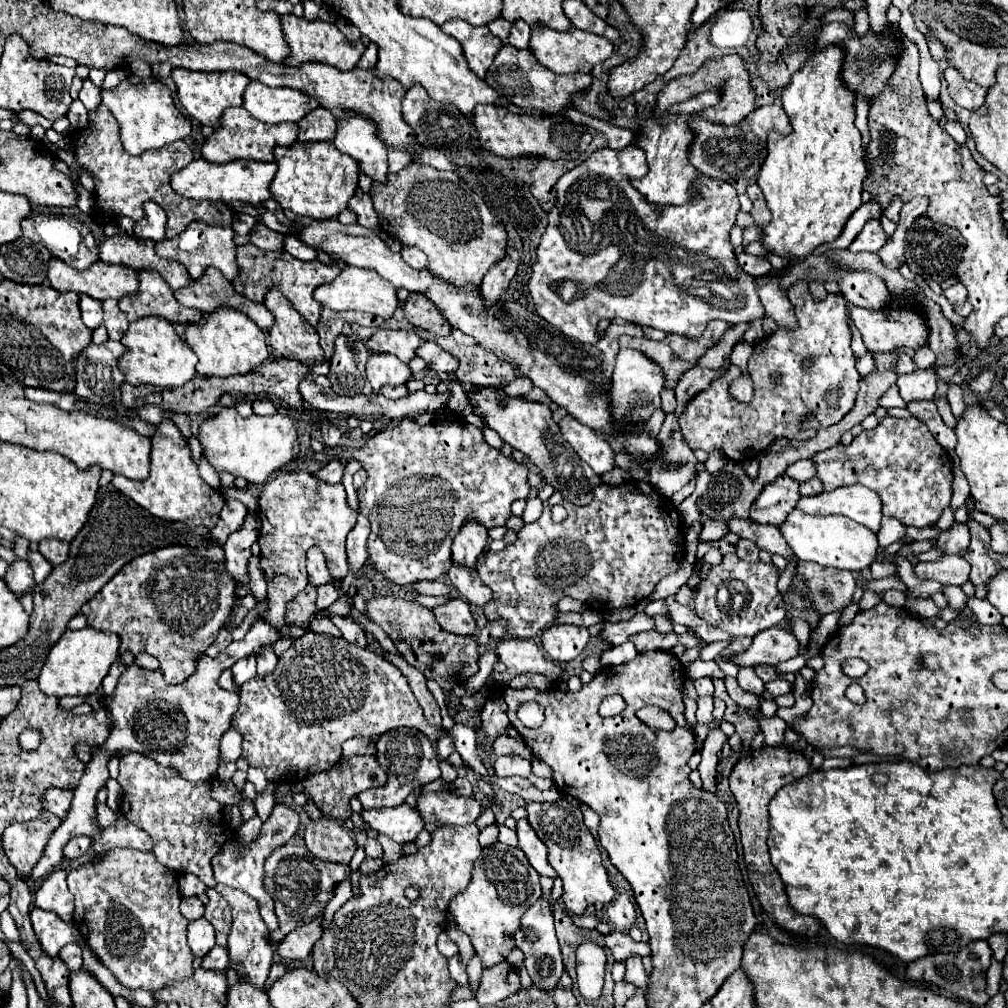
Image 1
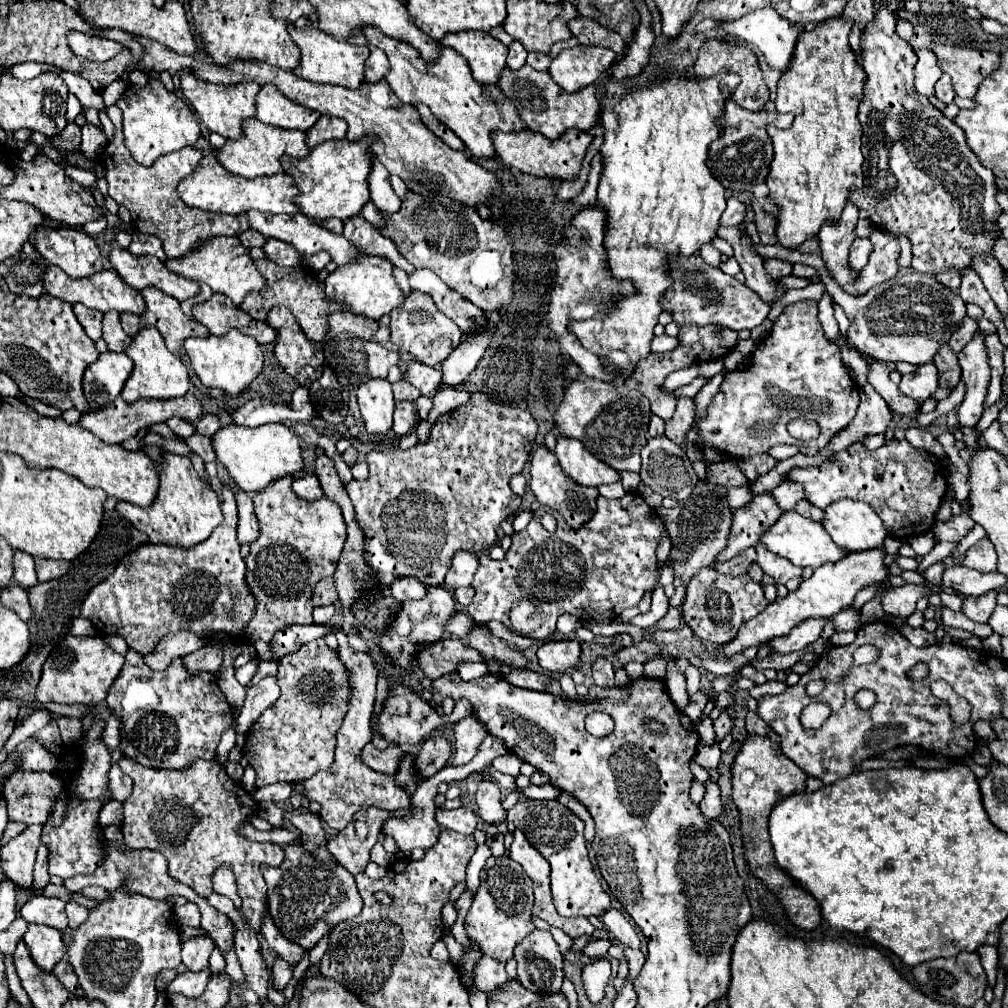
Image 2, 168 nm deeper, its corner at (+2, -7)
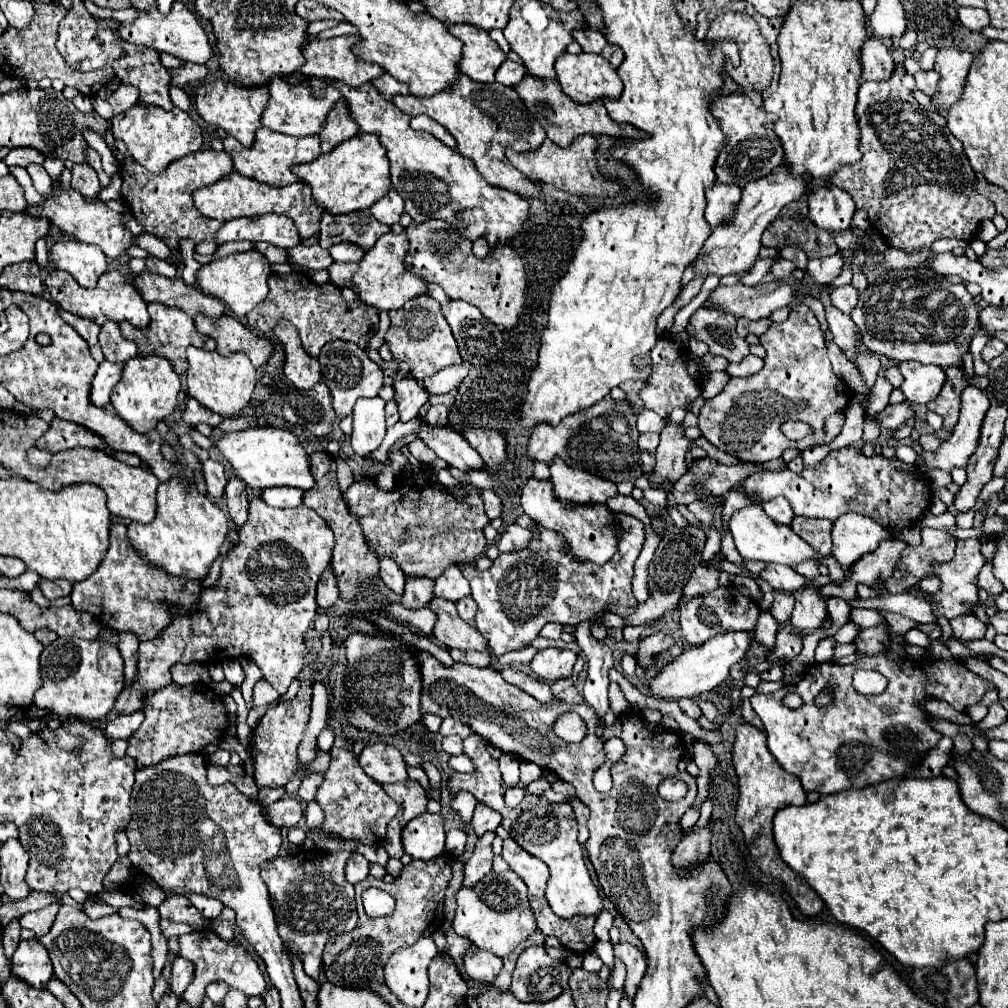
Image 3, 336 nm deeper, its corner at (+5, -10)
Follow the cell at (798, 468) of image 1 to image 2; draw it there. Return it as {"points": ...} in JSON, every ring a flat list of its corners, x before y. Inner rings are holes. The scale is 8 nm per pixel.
{"points":[[783,480,771,494,783,510,793,510,793,506,803,498,803,486,799,482]]}

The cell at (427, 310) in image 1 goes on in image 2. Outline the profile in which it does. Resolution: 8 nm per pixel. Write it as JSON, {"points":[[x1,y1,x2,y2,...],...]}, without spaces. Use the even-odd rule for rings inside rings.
{"points":[[411,292,405,302,397,308,395,314,391,314,391,340,399,348,407,350,413,354,415,360,439,368,441,362,451,354,451,350,459,344,463,332,457,328,453,320,443,316,439,308,435,308,435,302,421,292]]}

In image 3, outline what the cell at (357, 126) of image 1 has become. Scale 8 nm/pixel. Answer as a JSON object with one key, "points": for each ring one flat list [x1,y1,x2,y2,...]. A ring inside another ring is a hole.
{"points":[[388,191,378,203,374,203,370,207,370,213,380,223,386,223,386,225,398,223,400,217,402,217,402,211,404,211,404,201,402,201,402,197,396,191]]}

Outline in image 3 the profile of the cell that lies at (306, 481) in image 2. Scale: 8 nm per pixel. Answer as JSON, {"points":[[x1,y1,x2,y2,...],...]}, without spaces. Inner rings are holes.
{"points":[[270,487,260,493,262,501,270,507,296,507,302,503,302,491,292,487]]}

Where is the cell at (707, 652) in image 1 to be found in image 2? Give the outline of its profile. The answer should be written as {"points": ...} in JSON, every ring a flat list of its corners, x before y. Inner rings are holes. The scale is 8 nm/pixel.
{"points":[[689,665,685,672,685,677,686,677,687,689,689,695,691,696,695,694,695,692,699,691,701,674,698,671,698,668,696,668,693,665]]}

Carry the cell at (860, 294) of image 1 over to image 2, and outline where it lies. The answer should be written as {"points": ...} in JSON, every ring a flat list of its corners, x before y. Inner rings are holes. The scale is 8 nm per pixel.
{"points":[[851,202,847,204,847,210,843,210,843,216,839,224,827,224,823,232,819,232,821,240,821,258,825,262,825,268,829,274,837,280,839,286,851,284,857,278,857,270,849,266,849,246,855,240,855,224,857,224,859,208,855,208]]}

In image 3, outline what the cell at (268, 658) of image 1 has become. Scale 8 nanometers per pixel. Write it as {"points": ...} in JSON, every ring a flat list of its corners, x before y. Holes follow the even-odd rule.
{"points":[[260,679,256,685,254,685,254,709,260,707,260,705,270,705,274,703,276,699,280,697,280,693,266,681,266,679]]}

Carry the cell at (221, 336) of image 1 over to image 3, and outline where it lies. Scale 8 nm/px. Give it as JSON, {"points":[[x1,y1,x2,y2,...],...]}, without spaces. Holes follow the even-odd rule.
{"points":[[188,347,186,375,188,375,188,395,200,401,210,411,224,417,236,417,250,403,252,391,256,387,256,369,252,367,246,355,222,357,216,351]]}

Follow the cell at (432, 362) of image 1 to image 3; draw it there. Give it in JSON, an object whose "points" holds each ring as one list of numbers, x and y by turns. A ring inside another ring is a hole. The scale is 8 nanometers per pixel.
{"points":[[412,377,406,379,396,379,394,381,394,399,398,403,398,413,400,413,400,421,410,421,414,419,422,405,428,401,428,393,424,391,424,387,420,387,420,383]]}

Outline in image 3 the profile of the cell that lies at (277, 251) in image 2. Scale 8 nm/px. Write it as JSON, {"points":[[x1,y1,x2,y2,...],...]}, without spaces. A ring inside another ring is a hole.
{"points":[[296,245,288,251,288,255,290,255,290,263,296,263,304,269,328,269,332,265,332,257,328,255,328,251,318,245,312,247]]}

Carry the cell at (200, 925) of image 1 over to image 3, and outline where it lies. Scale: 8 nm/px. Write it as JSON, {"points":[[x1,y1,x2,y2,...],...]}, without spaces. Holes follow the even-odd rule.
{"points":[[176,957,172,963,170,989,178,997,178,1001,182,1001,182,995,184,995,186,987,190,985,190,981,192,981,192,963,188,963,188,959,184,959,184,957]]}

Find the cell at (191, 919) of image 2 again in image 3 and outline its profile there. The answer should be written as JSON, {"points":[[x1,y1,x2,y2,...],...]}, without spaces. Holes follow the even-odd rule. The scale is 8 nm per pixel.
{"points":[[176,895,176,897,168,897,164,899,160,905,158,905,158,913,162,919,170,919,170,921,176,921,176,923,188,923,192,925,194,929,200,929,200,927,208,927,208,919,204,919,196,907,192,907,192,903,188,903,186,897,182,895]]}

